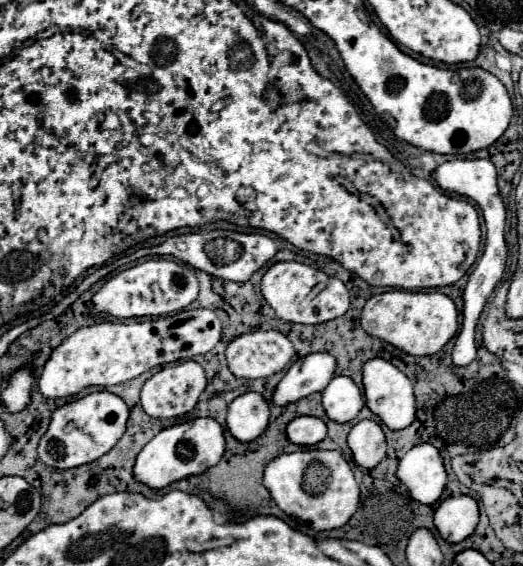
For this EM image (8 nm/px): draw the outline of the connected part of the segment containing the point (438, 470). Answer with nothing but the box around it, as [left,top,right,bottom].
[397,444,447,504]

